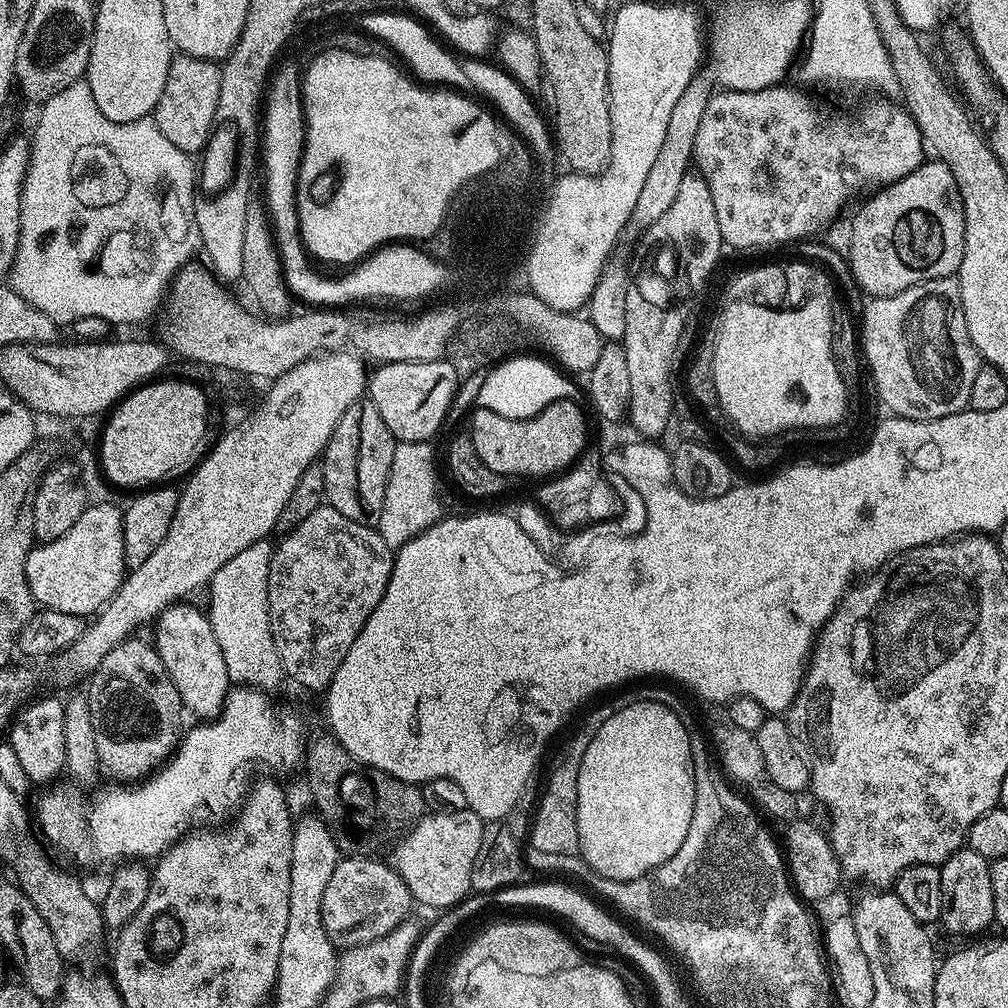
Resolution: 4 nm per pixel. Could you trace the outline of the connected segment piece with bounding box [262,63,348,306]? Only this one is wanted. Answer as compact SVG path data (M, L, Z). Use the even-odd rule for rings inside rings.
M281 63L275 69L270 80L270 87L266 92L266 103L262 108L262 172L268 183L268 200L266 208L270 213L271 223L274 225L274 239L278 245L280 264L284 267L284 282L288 291L297 301L305 300L308 306L344 306L344 288L340 288L334 278L319 276L308 265L309 253L300 239L300 217L296 214L296 177L300 174L300 157L304 155L304 102L302 99L302 76L292 64Z

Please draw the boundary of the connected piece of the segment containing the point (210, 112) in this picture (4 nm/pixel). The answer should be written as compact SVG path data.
M183 54L177 55L166 74L166 86L154 119L158 130L178 146L178 150L189 154L203 153L204 145L212 132L214 110L218 110L218 86L220 85L221 65L215 60L203 60Z

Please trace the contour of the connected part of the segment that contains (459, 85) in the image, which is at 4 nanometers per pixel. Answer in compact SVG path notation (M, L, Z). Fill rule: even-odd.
M376 12L373 16L366 17L362 24L363 31L384 41L393 53L397 52L412 67L410 72L413 77L432 86L447 86L452 90L467 89L469 83L464 73L463 63L459 59L456 61L457 57L451 51L448 51L449 53L444 51L445 45L419 19L396 12Z

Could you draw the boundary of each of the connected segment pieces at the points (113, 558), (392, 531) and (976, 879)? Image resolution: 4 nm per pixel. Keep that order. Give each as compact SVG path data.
M92 502L62 538L37 543L24 567L26 582L37 605L83 618L99 613L116 595L126 575L123 525L124 517L119 507Z
M399 441L390 466L390 478L386 482L386 498L382 506L382 518L378 525L381 538L386 546L399 550L403 544L421 536L431 524L441 519L440 488L436 485L436 464L434 450L429 441L416 443Z
M962 847L945 862L939 865L940 877L942 878L942 914L939 923L944 924L948 932L953 932L956 936L974 936L976 938L979 932L984 932L988 927L993 927L996 915L994 914L994 885L990 882L991 863L982 858L982 854L975 852L973 848Z

